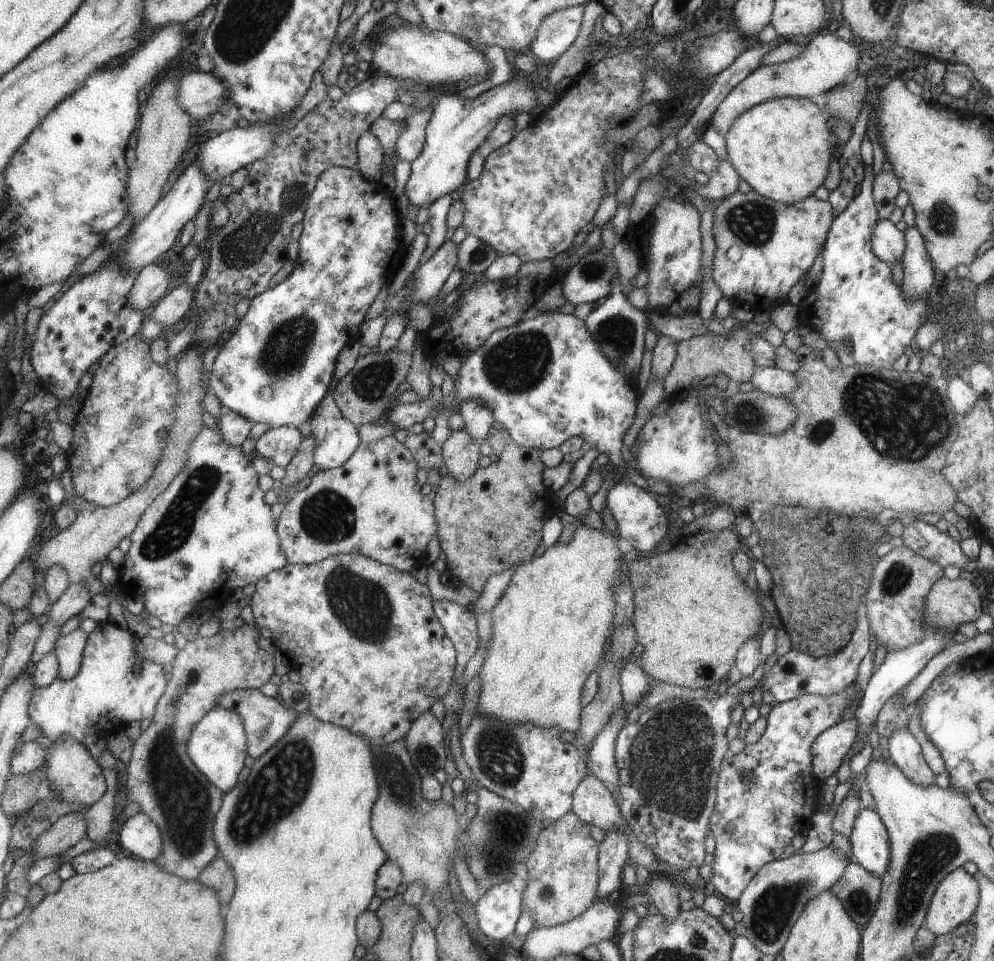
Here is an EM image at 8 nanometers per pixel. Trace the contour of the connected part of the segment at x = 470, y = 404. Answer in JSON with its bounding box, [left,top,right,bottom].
[458,398,494,441]

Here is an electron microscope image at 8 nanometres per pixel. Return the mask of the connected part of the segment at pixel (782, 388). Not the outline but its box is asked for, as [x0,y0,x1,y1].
[749,366,797,397]

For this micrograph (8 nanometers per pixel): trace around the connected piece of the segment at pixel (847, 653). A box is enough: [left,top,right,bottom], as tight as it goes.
[761,600,873,702]

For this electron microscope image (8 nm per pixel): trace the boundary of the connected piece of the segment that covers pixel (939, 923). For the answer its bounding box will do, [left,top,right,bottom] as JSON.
[923,867,978,935]

